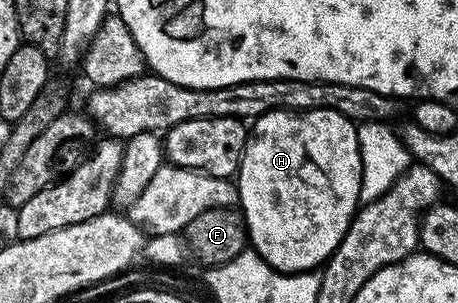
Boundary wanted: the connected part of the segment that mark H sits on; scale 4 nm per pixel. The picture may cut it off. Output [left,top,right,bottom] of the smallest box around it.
[236,109,361,271]

